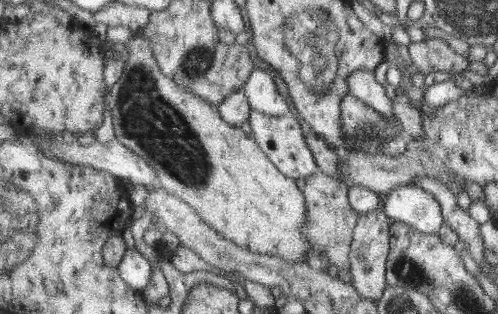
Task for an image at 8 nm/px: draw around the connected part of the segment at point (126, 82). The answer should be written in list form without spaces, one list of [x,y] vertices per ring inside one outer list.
[[[143,33],[131,37],[123,76],[109,91],[108,105],[112,110],[116,139],[155,169],[159,175],[158,185],[189,203],[223,238],[252,255],[275,256],[292,263],[312,263],[307,259],[307,253],[313,251],[313,242],[303,236],[303,227],[308,224],[308,206],[298,182],[281,172],[251,134],[227,123],[219,109],[165,76],[149,42]]]

